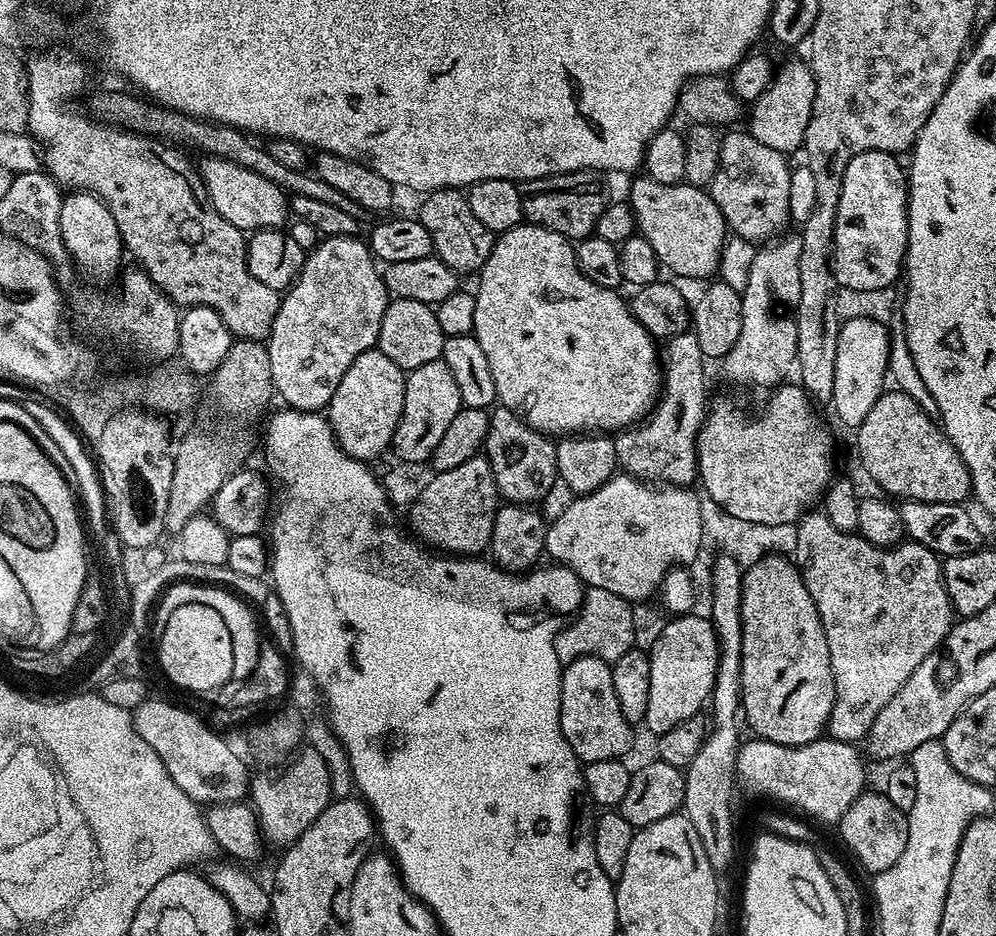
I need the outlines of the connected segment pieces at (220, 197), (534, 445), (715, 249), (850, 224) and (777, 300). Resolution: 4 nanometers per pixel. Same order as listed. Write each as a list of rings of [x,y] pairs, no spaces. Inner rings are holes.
[[[205,155],[200,161],[198,171],[208,195],[208,204],[239,232],[251,234],[262,228],[280,228],[283,220],[289,218],[289,197],[274,182],[226,158]]]
[[[496,406],[491,409],[488,418],[488,433],[484,439],[483,455],[488,457],[492,473],[496,479],[496,490],[505,501],[514,504],[535,505],[552,487],[557,487],[556,474],[556,444],[545,433],[532,428],[524,421],[519,412],[512,412],[509,408]]]
[[[641,178],[633,182],[632,193],[626,200],[632,205],[639,235],[654,246],[654,254],[667,271],[669,268],[674,275],[688,280],[707,281],[717,275],[726,241],[726,225],[722,210],[718,210],[703,187],[685,182],[663,184]]]
[[[862,152],[847,164],[843,184],[838,189],[838,214],[832,235],[830,263],[839,287],[868,291],[894,286],[903,271],[904,256],[908,249],[907,188],[903,184],[884,184],[884,156],[887,152]]]
[[[788,235],[765,243],[750,263],[749,278],[742,293],[742,334],[738,334],[734,350],[722,361],[725,378],[736,384],[771,389],[785,379],[784,371],[793,367],[796,359],[794,309],[800,297],[798,258],[802,254],[802,242],[799,235]]]

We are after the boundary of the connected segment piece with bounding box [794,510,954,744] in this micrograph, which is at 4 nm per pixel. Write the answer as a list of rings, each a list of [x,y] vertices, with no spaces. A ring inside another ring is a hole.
[[[812,510],[797,523],[798,546],[794,563],[818,606],[826,646],[830,646],[830,666],[834,674],[836,701],[828,719],[827,735],[847,744],[863,741],[878,714],[926,658],[939,652],[954,623],[952,603],[946,594],[941,557],[926,546],[901,542],[894,548],[879,548],[856,532],[843,532],[820,510]]]

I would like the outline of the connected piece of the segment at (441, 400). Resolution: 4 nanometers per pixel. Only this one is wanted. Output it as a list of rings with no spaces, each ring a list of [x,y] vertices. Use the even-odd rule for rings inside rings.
[[[443,358],[426,362],[426,366],[418,366],[407,373],[404,377],[402,418],[398,418],[398,426],[394,430],[391,455],[396,455],[395,459],[402,464],[427,465],[434,454],[434,446],[438,446],[443,432],[450,427],[454,414],[458,414],[461,407],[458,386],[450,375],[450,366],[446,366]]]

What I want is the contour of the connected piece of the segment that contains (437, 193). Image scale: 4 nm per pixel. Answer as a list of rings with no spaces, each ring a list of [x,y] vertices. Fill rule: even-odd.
[[[438,188],[429,191],[425,196],[428,197],[420,204],[418,218],[430,234],[435,259],[446,262],[446,266],[450,266],[450,270],[457,274],[479,273],[486,258],[490,258],[490,250],[496,244],[496,236],[474,218],[467,195],[461,189]]]

